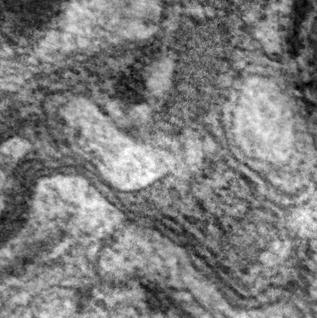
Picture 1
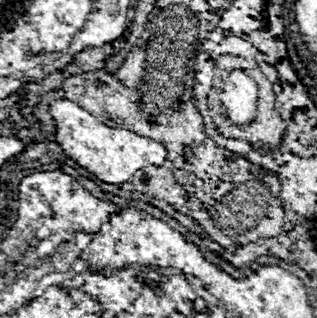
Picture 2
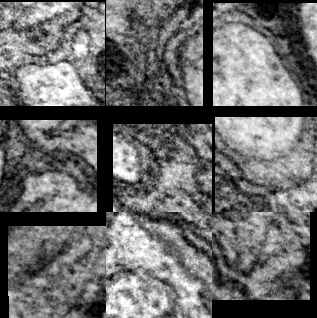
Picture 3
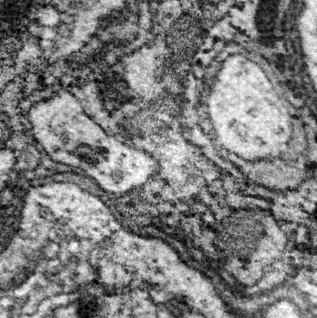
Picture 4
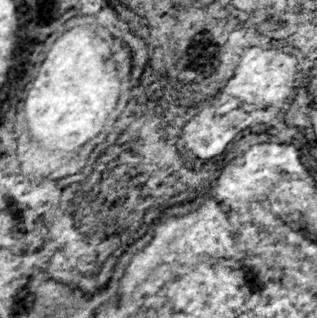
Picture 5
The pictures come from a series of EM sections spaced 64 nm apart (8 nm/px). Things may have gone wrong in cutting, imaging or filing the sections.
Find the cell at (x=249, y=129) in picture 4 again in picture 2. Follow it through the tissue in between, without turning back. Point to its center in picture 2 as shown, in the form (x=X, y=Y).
(x=239, y=98)

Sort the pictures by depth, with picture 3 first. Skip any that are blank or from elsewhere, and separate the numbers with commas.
3, 5, 4, 1, 2

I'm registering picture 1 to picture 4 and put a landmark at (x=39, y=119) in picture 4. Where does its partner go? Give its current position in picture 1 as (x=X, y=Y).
(x=53, y=111)

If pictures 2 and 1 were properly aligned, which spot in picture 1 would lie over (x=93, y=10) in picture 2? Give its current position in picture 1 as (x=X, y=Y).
(x=127, y=16)

